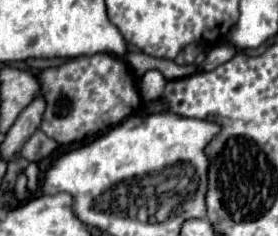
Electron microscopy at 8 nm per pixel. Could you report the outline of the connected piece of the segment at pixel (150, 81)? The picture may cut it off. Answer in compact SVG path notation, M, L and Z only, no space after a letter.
M147 70L143 74L143 84L139 84L143 100L159 100L165 90L165 78L159 70Z

